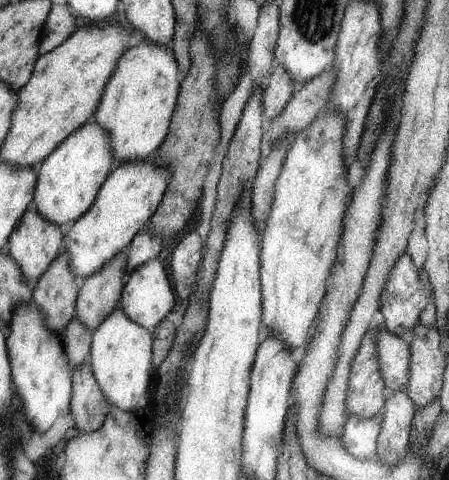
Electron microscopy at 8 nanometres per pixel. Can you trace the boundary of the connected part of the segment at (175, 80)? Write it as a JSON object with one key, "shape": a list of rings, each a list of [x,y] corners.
{"shape":[[[146,38],[120,57],[92,120],[111,135],[118,163],[146,160],[163,144],[170,132],[184,77],[185,72],[173,50]]]}

